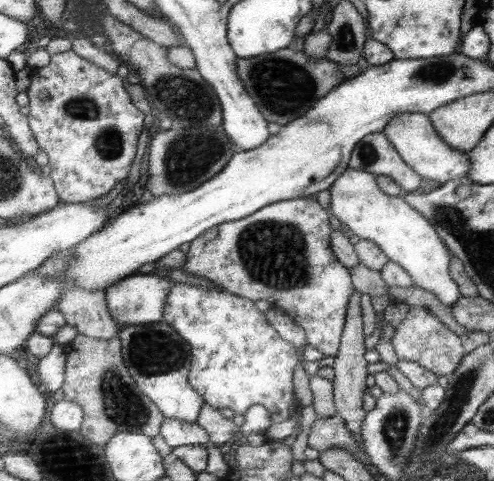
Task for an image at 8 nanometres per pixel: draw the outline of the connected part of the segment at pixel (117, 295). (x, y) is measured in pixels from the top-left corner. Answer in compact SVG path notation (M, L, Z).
M133 274L131 278L123 278L121 282L105 288L109 318L113 318L113 322L117 322L119 330L129 328L129 326L163 322L161 308L163 308L163 302L165 302L165 296L169 290L171 290L171 282L151 276L151 274Z

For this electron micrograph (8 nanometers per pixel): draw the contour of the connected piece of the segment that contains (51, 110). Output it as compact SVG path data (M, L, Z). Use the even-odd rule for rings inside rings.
M61 52L51 56L51 62L43 68L37 68L33 74L33 86L29 88L31 96L31 128L41 144L41 150L49 156L51 166L51 180L55 180L57 194L65 204L85 204L95 198L107 196L107 192L119 182L127 180L131 160L135 158L135 144L137 136L143 128L143 114L131 104L129 94L123 88L119 76L109 74L107 70L99 68L97 64L81 58L73 52ZM47 94L47 100L41 98Z

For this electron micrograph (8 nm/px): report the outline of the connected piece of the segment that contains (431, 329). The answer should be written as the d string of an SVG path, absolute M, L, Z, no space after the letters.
M409 306L407 308L405 318L395 328L391 344L393 344L397 360L415 362L415 364L423 366L425 370L433 372L435 376L447 376L447 378L449 378L449 374L453 374L457 370L463 356L467 354L465 346L463 346L463 338L449 332L449 326L441 324L441 320L431 316L423 306Z

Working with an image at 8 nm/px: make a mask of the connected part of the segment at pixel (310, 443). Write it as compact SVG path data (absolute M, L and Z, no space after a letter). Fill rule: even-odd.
M337 414L333 418L313 422L307 438L307 448L315 448L319 452L347 450L349 454L361 460L361 446L357 446L353 432L345 426L345 420Z

